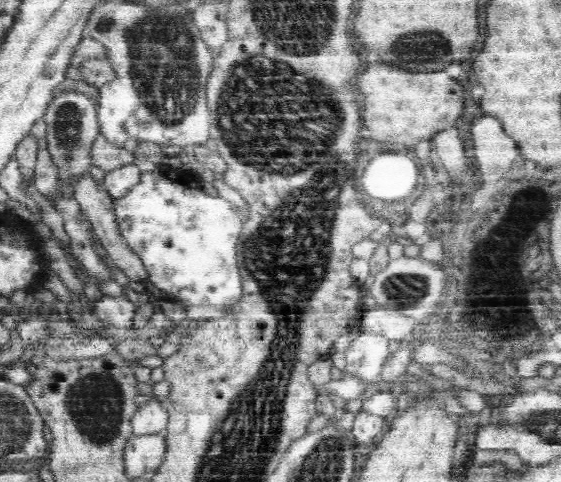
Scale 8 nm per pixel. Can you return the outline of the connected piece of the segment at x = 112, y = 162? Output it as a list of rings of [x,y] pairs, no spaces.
[[[102,136],[94,141],[90,158],[92,158],[92,165],[105,171],[106,174],[122,165],[134,165],[138,162],[134,153],[108,144]]]

